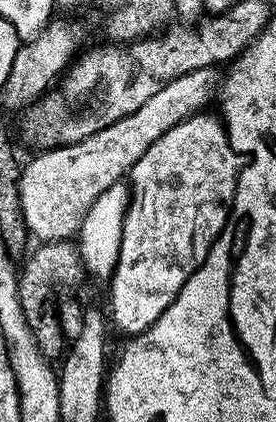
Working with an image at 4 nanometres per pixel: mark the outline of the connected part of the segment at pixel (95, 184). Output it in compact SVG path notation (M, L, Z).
M215 68L195 69L174 79L166 87L162 87L162 91L158 91L158 95L150 95L150 99L146 99L146 103L142 103L142 107L138 107L138 111L110 123L110 127L102 127L102 131L73 145L57 145L37 152L40 154L20 170L22 215L29 234L40 243L75 238L79 234L90 207L102 195L102 191L106 191L112 185L121 184L131 174L138 159L142 159L142 155L146 155L150 143L154 143L162 135L166 135L166 131L170 131L179 121L185 121L188 117L207 110L209 108L208 100L211 97L213 100L221 81L221 74Z

